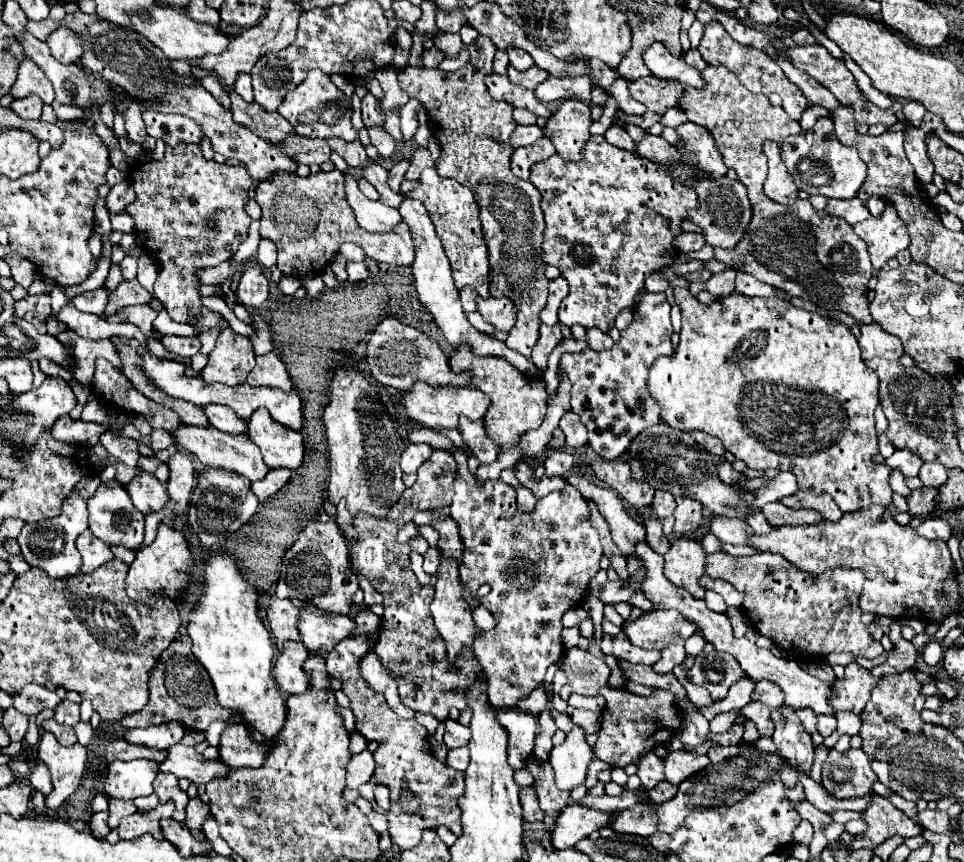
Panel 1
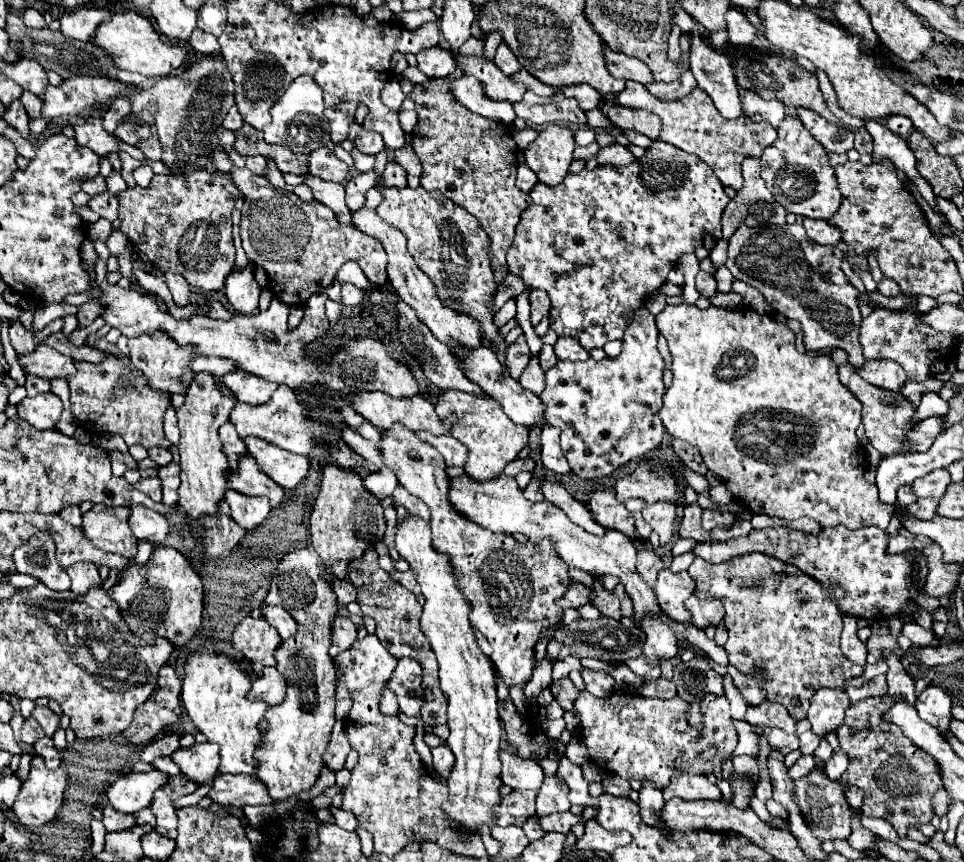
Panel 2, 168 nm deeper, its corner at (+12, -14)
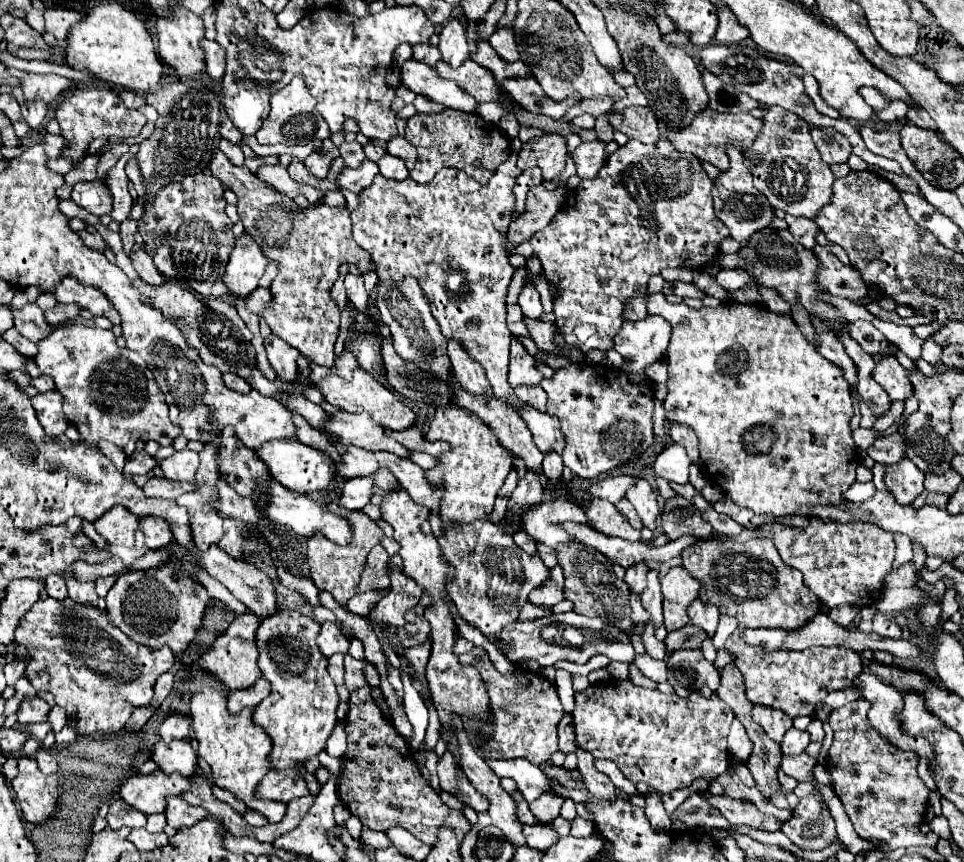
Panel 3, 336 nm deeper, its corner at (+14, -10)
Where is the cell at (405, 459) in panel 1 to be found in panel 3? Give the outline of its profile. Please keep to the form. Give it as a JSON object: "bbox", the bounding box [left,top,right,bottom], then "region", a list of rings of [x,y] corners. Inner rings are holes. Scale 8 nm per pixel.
{"bbox":[340,478,374,510],"region":[[[372,478],[346,480],[342,494],[340,494],[340,504],[348,510],[362,510],[372,498],[372,488],[374,488]]]}

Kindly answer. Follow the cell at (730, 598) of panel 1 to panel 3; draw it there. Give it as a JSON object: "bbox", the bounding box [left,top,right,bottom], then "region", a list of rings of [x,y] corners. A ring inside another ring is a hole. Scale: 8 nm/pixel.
{"bbox":[688,598,720,636],"region":[[[696,598],[688,606],[688,616],[690,616],[690,624],[708,632],[708,636],[714,636],[716,626],[718,626],[718,618],[720,618],[720,612],[714,604],[704,604],[700,598]]]}

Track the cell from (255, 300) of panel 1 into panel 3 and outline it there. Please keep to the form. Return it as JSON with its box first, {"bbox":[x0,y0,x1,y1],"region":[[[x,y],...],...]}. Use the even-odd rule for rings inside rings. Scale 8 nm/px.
{"bbox":[222,234,268,298],"region":[[[242,234],[230,252],[222,280],[234,296],[246,298],[254,288],[258,288],[258,280],[264,274],[266,264],[268,260],[262,256],[262,250],[254,240],[250,240],[250,236]]]}

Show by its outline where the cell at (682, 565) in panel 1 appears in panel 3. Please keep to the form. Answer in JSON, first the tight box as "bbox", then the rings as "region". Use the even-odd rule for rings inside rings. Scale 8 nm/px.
{"bbox":[660,568,700,632],"region":[[[670,568],[666,576],[660,578],[662,582],[662,594],[664,594],[664,628],[668,632],[672,630],[678,630],[682,628],[686,622],[688,622],[688,614],[686,614],[686,608],[698,598],[698,590],[700,590],[700,584],[698,580],[694,580],[690,576],[690,572],[686,572],[686,568]]]}

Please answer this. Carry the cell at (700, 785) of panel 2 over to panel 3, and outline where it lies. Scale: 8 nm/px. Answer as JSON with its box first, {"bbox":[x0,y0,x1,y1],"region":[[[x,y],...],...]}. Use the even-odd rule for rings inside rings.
{"bbox":[700,790,782,832],"region":[[[708,790],[706,792],[700,792],[700,796],[710,802],[712,808],[718,808],[720,814],[724,818],[728,818],[730,824],[748,824],[748,826],[754,826],[754,828],[762,828],[762,830],[770,830],[770,832],[776,832],[780,830],[782,822],[778,822],[776,818],[772,816],[766,816],[762,814],[754,804],[746,802],[746,800],[734,800],[730,796],[720,796],[720,794],[710,794]]]}

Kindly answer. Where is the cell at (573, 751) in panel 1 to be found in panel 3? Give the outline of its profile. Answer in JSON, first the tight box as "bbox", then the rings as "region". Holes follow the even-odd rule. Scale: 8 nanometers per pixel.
{"bbox":[530,792,564,822],"region":[[[544,792],[540,798],[536,798],[534,802],[530,802],[530,810],[532,814],[540,820],[540,822],[550,822],[560,814],[560,808],[564,804],[562,796]]]}

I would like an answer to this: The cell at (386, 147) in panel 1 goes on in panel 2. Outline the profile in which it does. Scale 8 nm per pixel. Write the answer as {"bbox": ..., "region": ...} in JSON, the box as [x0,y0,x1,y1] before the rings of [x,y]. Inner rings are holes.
{"bbox":[350,148,374,172],"region":[[[356,148],[350,152],[352,160],[354,160],[354,168],[358,172],[368,172],[374,168],[374,156],[364,156],[362,152],[356,152]]]}

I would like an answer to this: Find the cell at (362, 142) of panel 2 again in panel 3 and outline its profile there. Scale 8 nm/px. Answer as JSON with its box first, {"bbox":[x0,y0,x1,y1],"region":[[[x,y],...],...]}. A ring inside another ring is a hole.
{"bbox":[364,142,384,162],"region":[[[366,142],[364,144],[364,154],[368,160],[372,162],[378,162],[382,156],[384,156],[384,148],[380,144],[374,144],[374,142]]]}

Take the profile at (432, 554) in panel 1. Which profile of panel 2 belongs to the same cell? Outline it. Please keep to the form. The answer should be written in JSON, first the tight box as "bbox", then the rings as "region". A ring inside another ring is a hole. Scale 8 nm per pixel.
{"bbox":[390,570,420,596],"region":[[[406,570],[406,572],[392,572],[390,576],[392,576],[398,584],[402,584],[402,586],[408,588],[410,592],[414,592],[416,596],[420,594],[420,586],[416,584],[416,576],[414,576],[412,570]]]}

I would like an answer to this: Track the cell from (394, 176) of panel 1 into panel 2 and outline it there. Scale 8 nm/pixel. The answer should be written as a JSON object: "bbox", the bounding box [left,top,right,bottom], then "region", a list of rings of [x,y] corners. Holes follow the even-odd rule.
{"bbox":[384,162,406,188],"region":[[[388,162],[384,170],[384,186],[394,186],[394,188],[404,188],[406,186],[406,172],[400,168],[396,162]]]}

